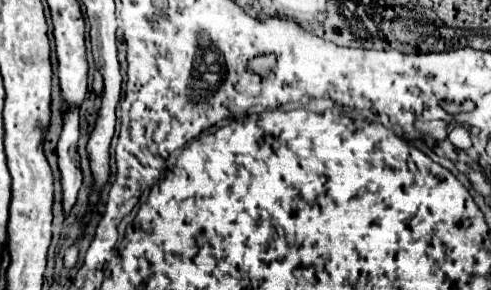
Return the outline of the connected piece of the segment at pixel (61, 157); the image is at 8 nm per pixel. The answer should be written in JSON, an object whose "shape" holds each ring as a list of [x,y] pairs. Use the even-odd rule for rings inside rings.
{"shape":[[[77,109],[65,113],[63,133],[57,143],[57,163],[61,173],[63,187],[63,213],[67,215],[77,201],[77,191],[81,187],[81,169],[77,155],[77,137],[79,137],[79,115]]]}

